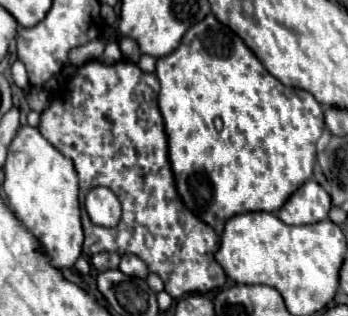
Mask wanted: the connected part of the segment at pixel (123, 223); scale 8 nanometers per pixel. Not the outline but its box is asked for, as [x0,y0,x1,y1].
[39,60,227,300]

